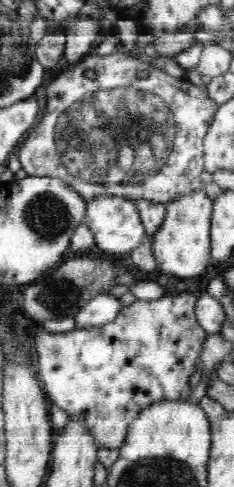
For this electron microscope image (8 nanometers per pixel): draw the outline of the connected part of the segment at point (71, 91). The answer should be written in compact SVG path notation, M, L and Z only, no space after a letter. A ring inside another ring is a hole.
M121 51L106 56L93 52L62 70L48 85L42 121L26 136L16 152L21 168L28 176L62 179L86 202L102 197L121 197L166 205L176 201L202 173L203 139L213 123L218 106L188 77L173 77L139 57L125 56ZM87 69L94 69L97 73L95 80L86 78L84 73ZM140 71L148 71L147 77L140 78Z

